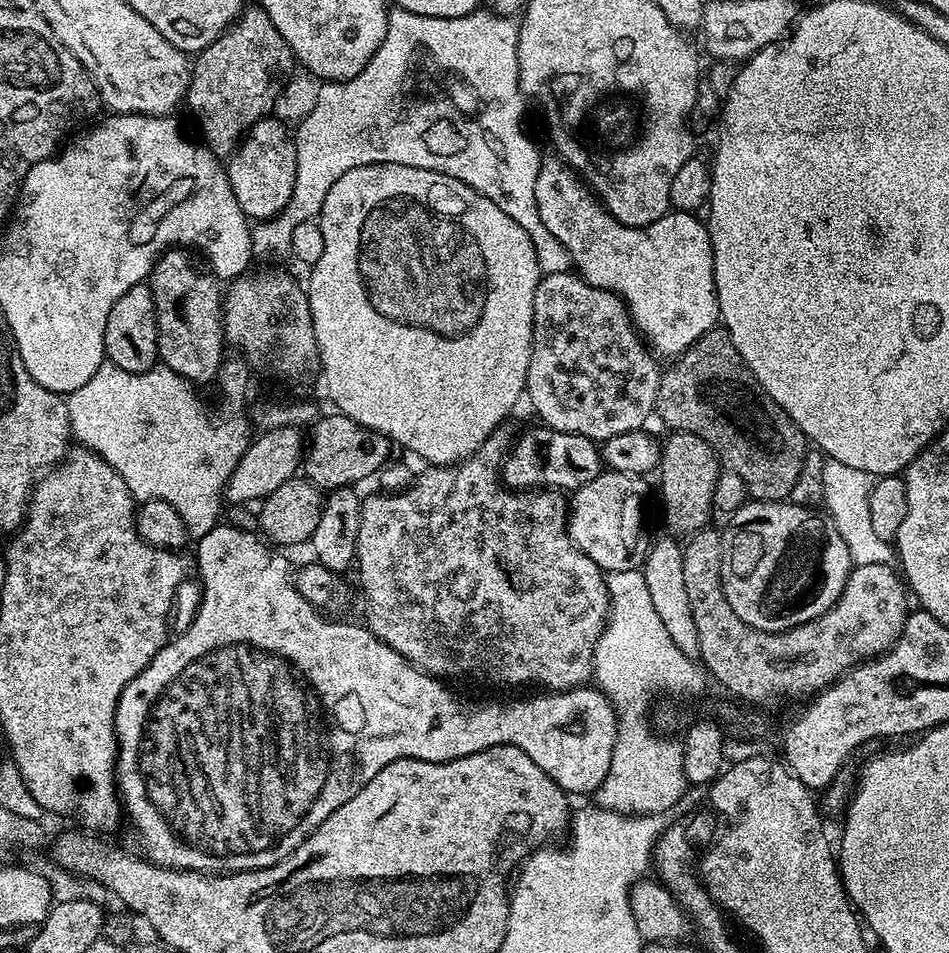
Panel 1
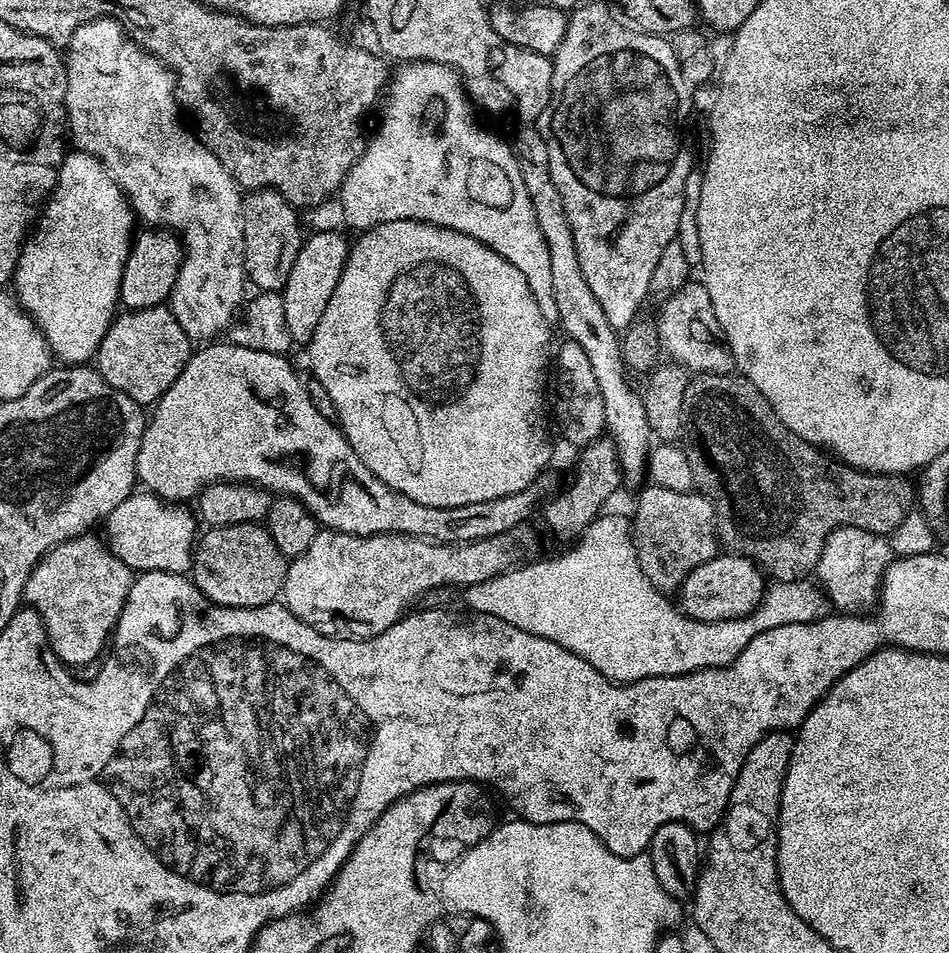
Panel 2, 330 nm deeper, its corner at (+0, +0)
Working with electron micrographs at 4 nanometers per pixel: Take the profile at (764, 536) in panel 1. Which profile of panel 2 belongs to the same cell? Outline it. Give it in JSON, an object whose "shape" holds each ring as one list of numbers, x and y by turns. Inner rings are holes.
{"shape":[[717,554,712,560,699,564,684,579,678,589,679,607,696,620,718,622,733,620,754,611,760,604,766,591,765,573,755,560,749,560,739,554]]}

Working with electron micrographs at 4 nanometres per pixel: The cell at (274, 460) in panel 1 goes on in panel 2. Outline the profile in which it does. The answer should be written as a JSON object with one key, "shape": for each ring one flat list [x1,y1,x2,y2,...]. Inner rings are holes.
{"shape":[[133,491,132,495,126,498,126,502,118,502,118,506,114,506,114,510,110,510,110,514,106,517,108,548,118,559,126,562,126,566,130,566,136,574,142,572,187,573,192,567,193,548,198,540,198,531,196,532,195,526,192,525,191,514,184,508,187,507,183,503,161,500,153,492]]}

